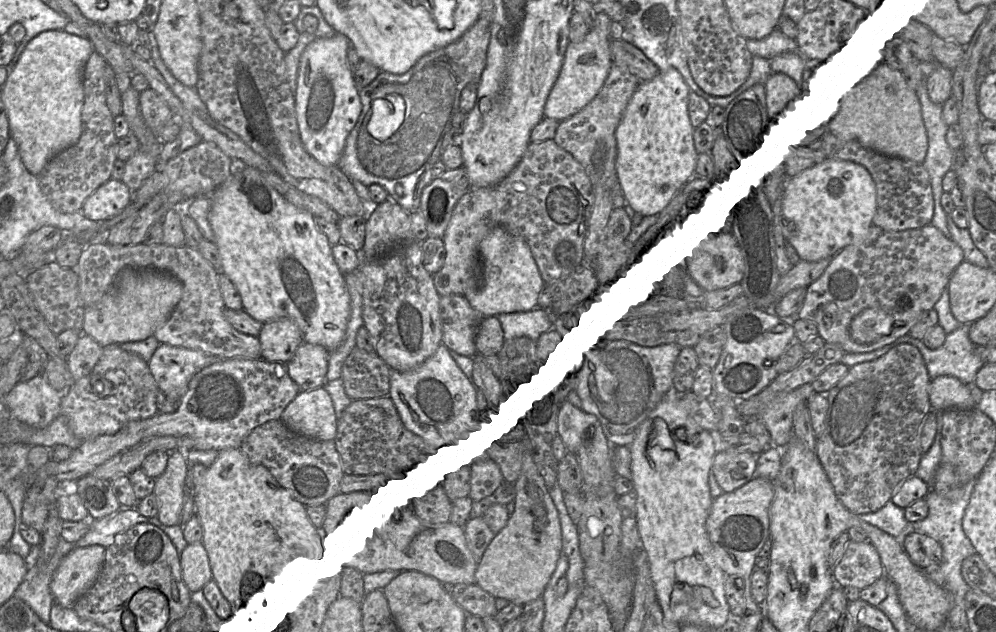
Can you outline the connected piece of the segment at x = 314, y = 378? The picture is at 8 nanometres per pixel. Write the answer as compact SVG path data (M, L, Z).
M303 342L286 363L290 378L301 391L323 387L327 382L330 352L323 346Z

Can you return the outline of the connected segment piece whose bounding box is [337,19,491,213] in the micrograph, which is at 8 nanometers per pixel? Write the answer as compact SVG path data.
M478 19L461 38L422 56L405 74L381 71L368 86L360 89L362 111L346 139L337 164L350 180L358 180L367 187L379 184L387 191L389 198L406 211L419 211L422 191L434 180L432 169L438 161L442 161L442 144L453 127L454 115L460 109L461 92L469 83L479 84L486 67L490 24L486 19Z

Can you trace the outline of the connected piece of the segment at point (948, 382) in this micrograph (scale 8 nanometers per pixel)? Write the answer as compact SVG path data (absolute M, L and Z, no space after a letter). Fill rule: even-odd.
M938 376L929 385L929 400L934 411L950 408L972 409L975 402L966 384L953 376Z

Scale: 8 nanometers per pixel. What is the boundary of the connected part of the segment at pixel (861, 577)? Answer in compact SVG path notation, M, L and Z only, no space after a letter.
M849 540L845 551L832 568L832 576L837 586L853 586L862 590L885 576L878 551L869 541Z

